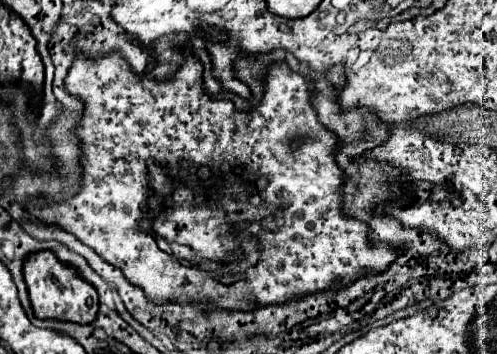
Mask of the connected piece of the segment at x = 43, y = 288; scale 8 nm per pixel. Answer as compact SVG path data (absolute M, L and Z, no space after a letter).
M47 250L47 252L31 254L23 266L23 272L25 272L25 282L37 318L67 320L75 324L91 324L91 320L95 320L99 310L99 298L95 288L85 280L81 280L71 266L59 262L53 252Z

